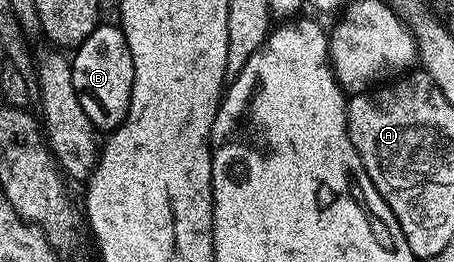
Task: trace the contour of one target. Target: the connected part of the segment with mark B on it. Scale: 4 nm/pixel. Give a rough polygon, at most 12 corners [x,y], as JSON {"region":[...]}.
{"region":[[101,24],[75,47],[78,104],[97,131],[128,115],[134,60],[124,31]]}

